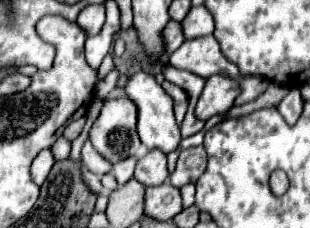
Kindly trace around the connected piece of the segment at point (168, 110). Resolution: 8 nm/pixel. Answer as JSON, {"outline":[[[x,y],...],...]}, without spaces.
{"outline":[[[148,72],[132,74],[130,82],[126,86],[126,96],[132,96],[132,100],[136,100],[136,106],[140,108],[140,114],[138,114],[138,134],[140,134],[142,144],[148,150],[162,150],[164,154],[170,154],[170,152],[178,150],[182,136],[180,136],[180,126],[174,120],[172,100],[164,94],[164,90],[156,82],[154,74],[148,74]]]}

